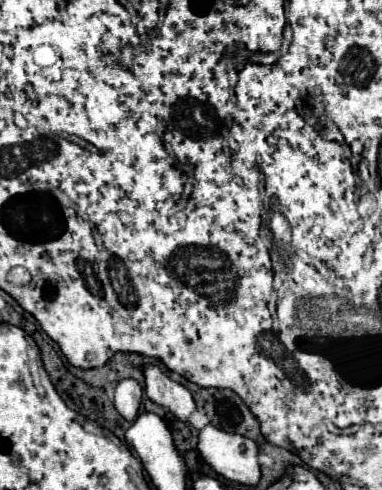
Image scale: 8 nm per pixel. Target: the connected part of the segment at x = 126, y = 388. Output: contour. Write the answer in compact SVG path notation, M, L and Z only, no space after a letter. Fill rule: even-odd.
M122 379L114 391L114 407L126 421L134 421L138 417L140 397L142 387L134 379Z

